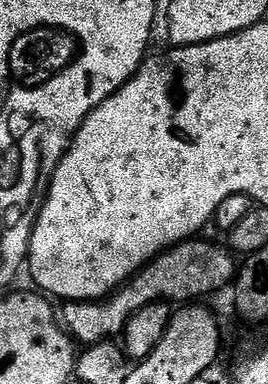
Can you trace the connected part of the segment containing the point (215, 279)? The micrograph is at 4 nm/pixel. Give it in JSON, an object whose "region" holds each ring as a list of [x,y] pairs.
{"region":[[[192,239],[183,241],[180,245],[175,245],[171,249],[166,249],[164,253],[155,257],[146,267],[139,270],[134,277],[125,285],[119,286],[110,297],[101,301],[73,301],[66,306],[67,321],[65,328],[72,338],[80,346],[92,347],[97,344],[106,342],[108,339],[115,339],[122,334],[123,328],[129,323],[137,311],[141,311],[150,305],[157,305],[163,302],[172,303],[171,301],[183,301],[179,303],[195,303],[198,297],[207,297],[210,293],[215,293],[218,289],[223,289],[232,284],[237,276],[237,261],[234,261],[225,250],[219,245],[210,245],[203,239]]]}

